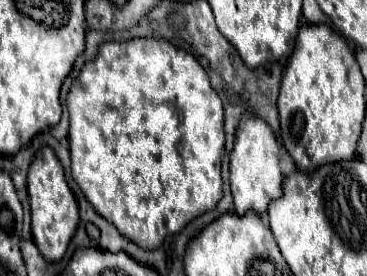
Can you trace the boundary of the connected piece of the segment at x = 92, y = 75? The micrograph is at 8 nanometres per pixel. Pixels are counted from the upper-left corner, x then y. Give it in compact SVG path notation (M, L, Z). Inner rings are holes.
M130 38L126 42L104 42L98 48L96 58L82 66L78 78L68 90L66 106L70 112L68 144L70 144L70 156L72 156L72 178L78 182L86 200L98 210L98 214L110 220L122 236L126 236L140 248L146 248L146 250L158 248L168 234L180 232L192 218L196 218L198 214L206 210L212 210L222 198L222 178L220 178L220 162L222 162L222 152L224 152L222 102L218 94L214 92L214 88L210 86L208 74L204 72L204 68L196 62L192 54L176 48L164 38Z

